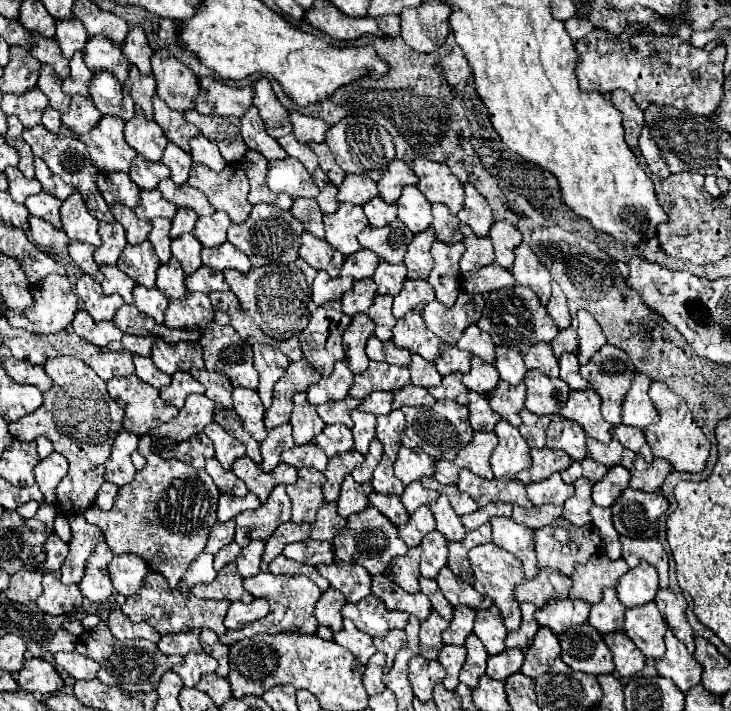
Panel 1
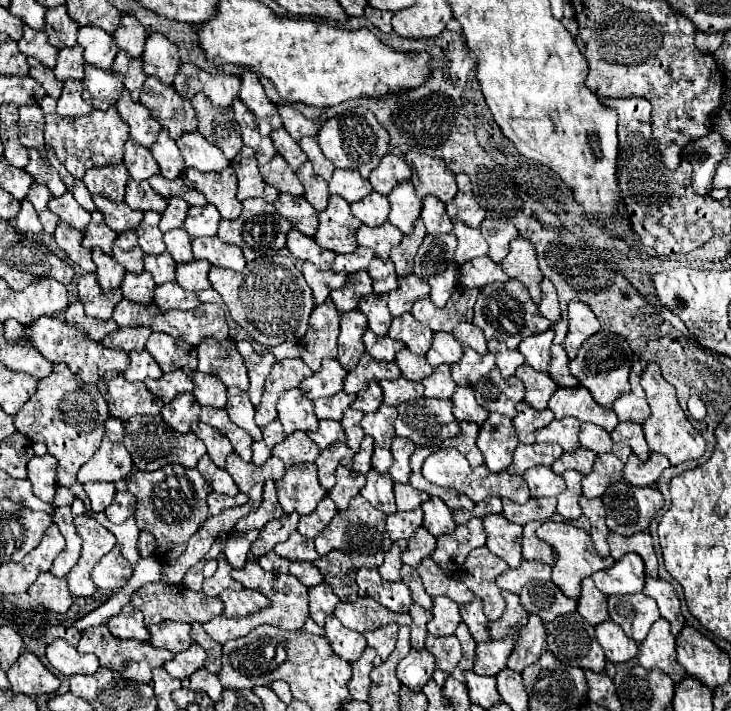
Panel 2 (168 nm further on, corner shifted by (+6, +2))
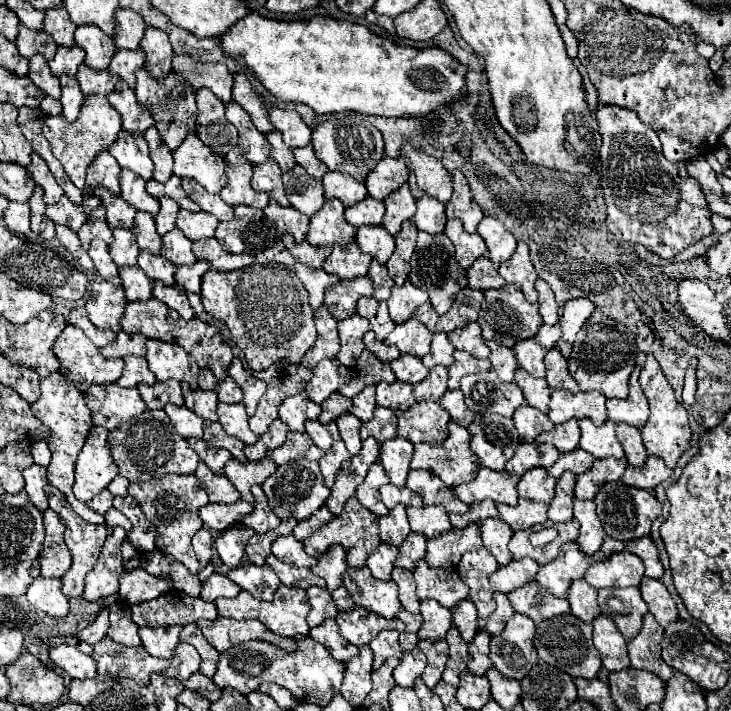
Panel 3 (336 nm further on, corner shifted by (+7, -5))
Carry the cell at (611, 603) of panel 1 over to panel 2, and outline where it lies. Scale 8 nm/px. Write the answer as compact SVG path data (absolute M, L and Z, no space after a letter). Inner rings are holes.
M585 578L581 582L581 598L577 600L577 612L593 626L599 626L609 618L607 610L607 596L597 590L591 578Z

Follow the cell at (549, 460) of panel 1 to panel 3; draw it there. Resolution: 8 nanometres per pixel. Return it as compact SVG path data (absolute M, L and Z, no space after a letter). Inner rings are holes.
M520 443L516 455L506 463L506 471L524 475L532 467L552 467L554 461L560 457L560 451L554 445L540 445L540 443Z

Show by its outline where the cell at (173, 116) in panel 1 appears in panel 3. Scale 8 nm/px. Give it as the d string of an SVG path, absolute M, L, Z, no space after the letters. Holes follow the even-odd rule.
M142 67L136 71L136 97L138 101L150 111L152 119L156 121L156 129L160 133L160 137L164 139L164 143L174 151L190 133L196 131L196 99L194 99L194 89L190 85L186 85L186 81L178 75L178 73L170 73L166 77L166 83L160 83L158 79L154 79L152 75L148 75L148 71Z

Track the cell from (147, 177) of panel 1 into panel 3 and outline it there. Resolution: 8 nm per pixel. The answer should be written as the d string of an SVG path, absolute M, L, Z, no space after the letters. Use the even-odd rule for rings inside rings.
M120 131L120 137L108 147L108 153L118 161L122 169L130 169L136 175L144 177L146 181L152 179L152 159L148 155L148 145L144 141L144 135L136 137L136 133Z

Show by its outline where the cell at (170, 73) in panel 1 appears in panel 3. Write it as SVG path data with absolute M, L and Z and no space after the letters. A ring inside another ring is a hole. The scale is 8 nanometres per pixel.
M146 27L144 37L140 41L140 47L146 53L144 67L152 77L166 77L172 71L172 45L168 41L168 35L156 27Z

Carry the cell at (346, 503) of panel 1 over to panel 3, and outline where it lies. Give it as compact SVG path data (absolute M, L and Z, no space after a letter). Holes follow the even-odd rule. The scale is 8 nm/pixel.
M338 473L336 475L336 483L332 487L332 493L326 501L326 507L334 513L334 515L340 515L344 503L356 493L356 487L362 483L362 477L354 475L354 473Z

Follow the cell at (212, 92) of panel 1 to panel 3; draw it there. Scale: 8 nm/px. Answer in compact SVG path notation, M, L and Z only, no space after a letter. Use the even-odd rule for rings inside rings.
M174 55L172 69L180 73L194 89L208 87L224 103L232 99L232 73L224 63L196 63L188 55Z

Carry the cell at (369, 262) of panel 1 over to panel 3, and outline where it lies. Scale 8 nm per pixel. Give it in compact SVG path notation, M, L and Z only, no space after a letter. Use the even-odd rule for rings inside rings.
M356 243L336 245L330 253L330 257L324 261L324 269L328 273L336 275L338 279L354 279L354 277L368 273L370 261L372 261L372 257L366 255L364 251L360 251L360 247Z

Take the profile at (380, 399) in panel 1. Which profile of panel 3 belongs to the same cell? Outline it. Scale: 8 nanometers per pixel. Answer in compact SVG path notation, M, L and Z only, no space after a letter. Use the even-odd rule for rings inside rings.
M368 385L368 387L364 387L364 389L352 399L350 413L356 415L360 421L370 421L374 407L376 407L376 401L374 401L374 385Z

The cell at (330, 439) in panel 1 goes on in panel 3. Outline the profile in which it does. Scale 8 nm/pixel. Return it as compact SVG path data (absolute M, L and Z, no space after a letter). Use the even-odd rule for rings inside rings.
M306 421L306 433L308 433L308 435L312 437L312 441L314 441L320 449L324 449L324 451L328 451L330 445L334 443L334 439L340 437L336 423L322 425L322 423L318 423L318 421Z

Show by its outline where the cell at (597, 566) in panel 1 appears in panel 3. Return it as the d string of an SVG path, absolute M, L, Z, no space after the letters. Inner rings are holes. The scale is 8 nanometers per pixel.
M576 541L564 543L560 553L548 565L540 565L536 573L536 583L556 597L566 597L572 579L584 577L586 569L594 561L602 561L606 555L602 551L594 555L586 555Z

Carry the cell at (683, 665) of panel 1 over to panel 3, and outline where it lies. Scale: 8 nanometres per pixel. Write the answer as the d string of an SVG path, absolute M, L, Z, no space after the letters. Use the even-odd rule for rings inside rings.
M646 613L640 633L628 641L628 657L634 669L652 671L662 681L668 681L674 671L660 657L662 633L664 629L658 625L658 621L650 613Z

